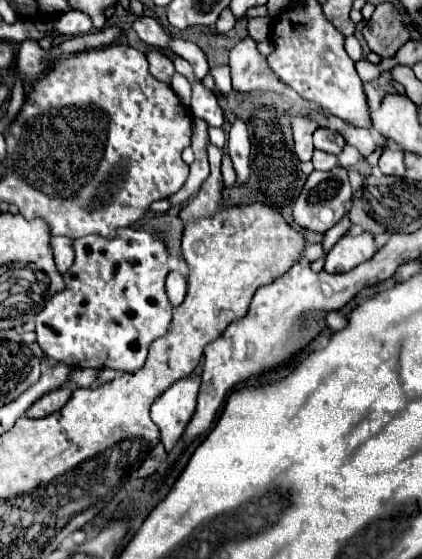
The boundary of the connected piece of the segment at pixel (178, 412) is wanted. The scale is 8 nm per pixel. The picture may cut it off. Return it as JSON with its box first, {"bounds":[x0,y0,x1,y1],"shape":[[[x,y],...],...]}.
{"bounds":[150,377,200,453],"shape":[[[186,377],[170,385],[150,407],[150,417],[160,429],[160,441],[166,447],[166,453],[182,439],[186,425],[190,423],[196,411],[196,399],[200,391],[200,379]]]}

